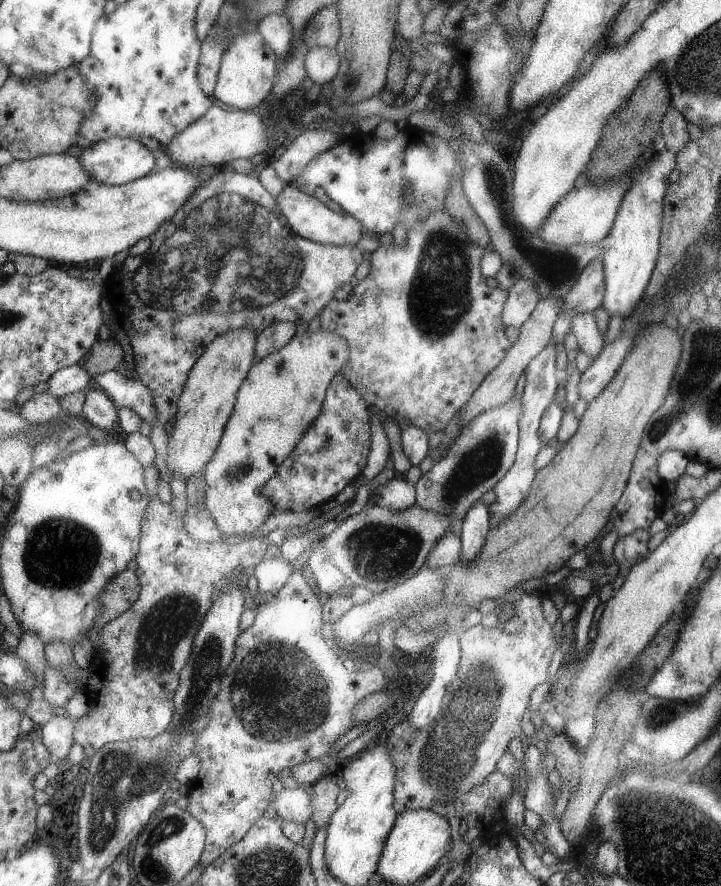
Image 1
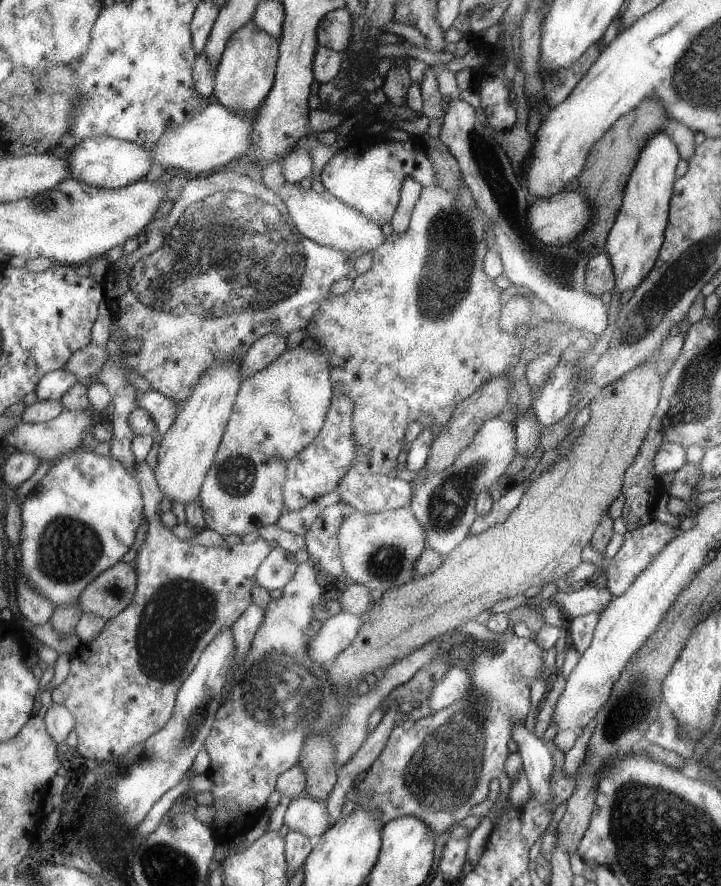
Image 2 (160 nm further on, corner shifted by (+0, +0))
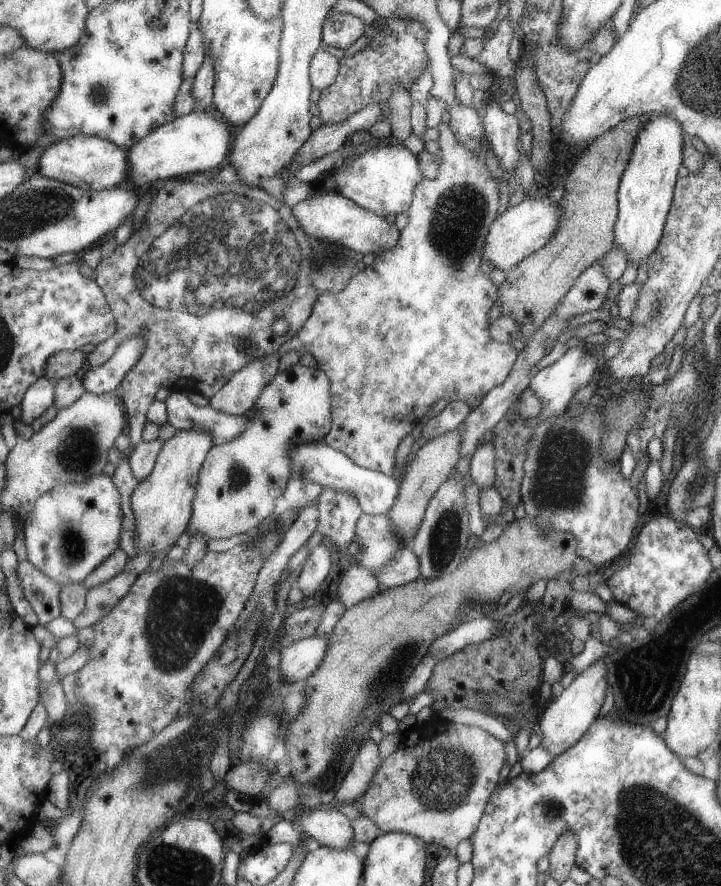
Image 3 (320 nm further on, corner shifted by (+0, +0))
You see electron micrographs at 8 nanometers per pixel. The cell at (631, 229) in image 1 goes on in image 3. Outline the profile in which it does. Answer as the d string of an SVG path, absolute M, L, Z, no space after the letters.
M652 115L638 132L630 160L618 184L618 214L613 233L615 244L625 252L627 261L645 264L656 250L673 202L673 184L681 164L681 128L667 115Z

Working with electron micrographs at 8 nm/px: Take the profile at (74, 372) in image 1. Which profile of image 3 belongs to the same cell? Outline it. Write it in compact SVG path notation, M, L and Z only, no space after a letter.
M42 377L26 393L19 421L31 426L33 420L39 419L43 412L55 405L55 400L57 400L57 381Z

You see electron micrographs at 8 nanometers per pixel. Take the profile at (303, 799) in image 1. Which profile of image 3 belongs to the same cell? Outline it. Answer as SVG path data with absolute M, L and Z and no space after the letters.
M324 805L320 808L306 808L305 811L294 811L295 820L292 819L291 822L295 822L299 828L311 839L317 841L320 845L329 846L330 848L349 848L351 842L356 840L355 830L353 830L353 822L336 809L336 805Z

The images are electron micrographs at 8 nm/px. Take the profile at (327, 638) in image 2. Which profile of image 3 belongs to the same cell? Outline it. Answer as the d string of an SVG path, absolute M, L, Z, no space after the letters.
M317 632L282 649L278 664L281 678L297 684L305 683L325 660L331 646L331 635Z

